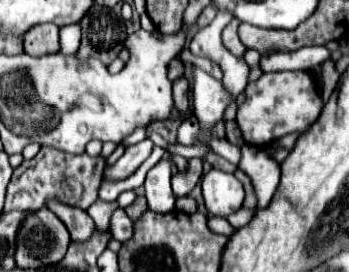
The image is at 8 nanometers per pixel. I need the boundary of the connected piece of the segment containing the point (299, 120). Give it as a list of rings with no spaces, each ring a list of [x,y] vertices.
[[[280,71],[264,73],[260,79],[250,81],[244,89],[244,101],[238,109],[238,129],[246,145],[268,147],[290,133],[308,131],[320,117],[324,101],[318,93],[318,83],[308,71]]]

